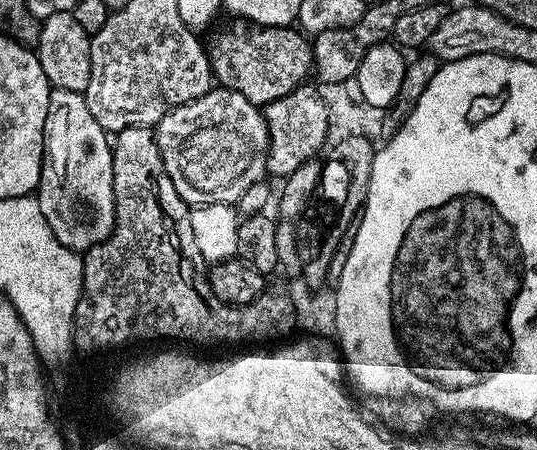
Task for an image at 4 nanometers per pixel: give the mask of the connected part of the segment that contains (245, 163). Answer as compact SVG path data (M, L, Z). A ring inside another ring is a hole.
M223 88L210 89L198 100L175 106L166 116L162 116L162 120L157 122L154 127L154 133L158 144L158 152L162 154L162 164L166 168L166 176L170 176L170 180L174 180L174 188L178 192L178 196L182 196L182 200L187 202L189 207L209 206L219 202L239 203L242 192L246 192L246 188L265 181L268 168L268 129L266 128L266 120L261 107L255 106L250 100L246 100L246 96L242 96L242 92L234 92Z

